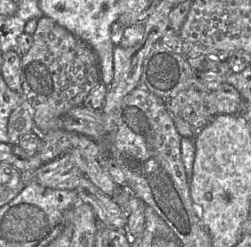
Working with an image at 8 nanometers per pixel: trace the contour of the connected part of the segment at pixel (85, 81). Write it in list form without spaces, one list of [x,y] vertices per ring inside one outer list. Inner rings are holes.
[[[45,16],[37,20],[33,45],[21,56],[21,67],[22,93],[33,108],[34,125],[40,134],[59,129],[59,119],[71,108],[82,106],[86,97],[100,84],[99,62],[93,49],[53,19]]]

